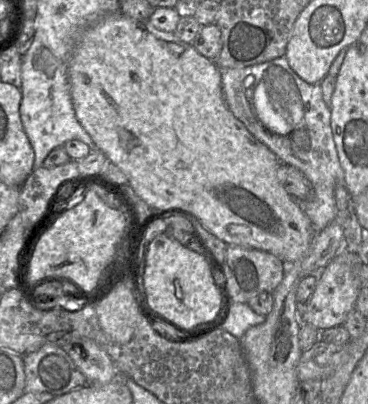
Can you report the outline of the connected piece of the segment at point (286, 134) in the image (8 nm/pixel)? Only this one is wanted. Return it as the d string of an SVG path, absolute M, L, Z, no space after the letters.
M285 56L246 67L219 69L223 97L229 110L259 141L276 154L281 163L297 167L309 179L312 188L307 198L296 200L310 219L314 231L321 231L337 215L335 187L338 183L345 182L331 129L331 109L323 99L320 84L304 81L290 67Z

